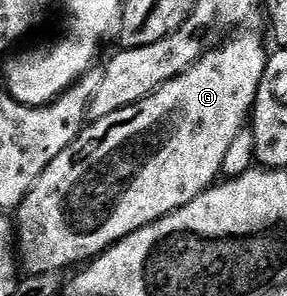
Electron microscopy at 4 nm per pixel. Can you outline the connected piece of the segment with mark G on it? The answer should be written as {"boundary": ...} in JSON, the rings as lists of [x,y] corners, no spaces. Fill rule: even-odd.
{"boundary":[[[238,30],[233,33],[229,38],[223,39],[221,43],[217,45],[213,50],[207,51],[206,55],[199,58],[195,64],[191,66],[188,70],[184,70],[176,78],[172,78],[168,82],[164,82],[156,91],[154,91],[151,96],[145,96],[140,102],[136,102],[132,106],[124,106],[120,110],[116,110],[116,114],[108,114],[108,118],[100,118],[93,122],[87,123],[87,128],[77,133],[75,135],[72,146],[68,146],[60,154],[56,154],[56,158],[52,158],[52,162],[45,168],[40,174],[40,178],[32,186],[32,190],[27,196],[22,199],[22,203],[18,205],[16,209],[16,215],[18,215],[18,220],[16,216],[16,252],[20,257],[20,264],[23,269],[29,274],[48,274],[48,270],[56,270],[57,272],[63,270],[73,269],[75,266],[85,265],[87,262],[94,259],[95,256],[99,256],[106,249],[112,247],[114,243],[118,240],[122,240],[128,234],[132,234],[136,230],[140,230],[144,226],[148,226],[152,222],[156,222],[160,218],[164,218],[168,214],[172,214],[176,210],[180,210],[184,206],[188,206],[188,202],[192,202],[192,198],[196,198],[201,192],[205,192],[207,188],[211,187],[219,179],[220,173],[222,171],[222,163],[224,162],[224,157],[228,155],[228,150],[232,146],[233,139],[236,138],[236,134],[239,130],[247,125],[247,122],[251,119],[252,109],[254,103],[256,102],[256,94],[258,93],[258,87],[260,86],[260,78],[264,78],[264,70],[266,69],[266,61],[268,59],[268,48],[262,45],[262,40],[254,32],[242,32],[246,30]]]}

